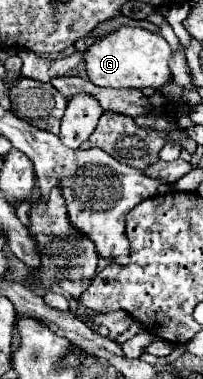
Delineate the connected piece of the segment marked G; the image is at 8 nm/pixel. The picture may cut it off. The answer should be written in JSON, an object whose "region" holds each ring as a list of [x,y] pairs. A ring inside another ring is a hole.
{"region":[[[119,28],[117,32],[101,38],[85,52],[85,70],[95,86],[109,88],[153,88],[161,90],[171,80],[169,62],[173,58],[171,46],[155,32],[143,28]]]}

